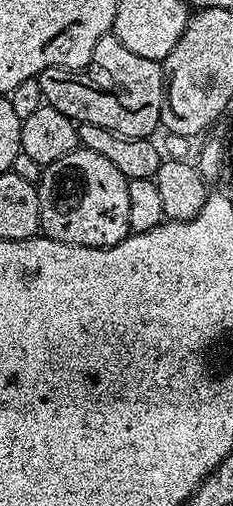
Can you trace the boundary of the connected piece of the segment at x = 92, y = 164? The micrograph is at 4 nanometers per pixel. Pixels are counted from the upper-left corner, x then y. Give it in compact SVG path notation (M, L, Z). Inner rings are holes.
M78 147L72 153L63 155L63 159L44 166L41 180L37 185L41 208L40 232L64 245L78 245L92 249L107 249L110 245L118 245L120 241L130 236L127 223L129 182L129 178L123 175L123 171L119 171L119 167L115 167L109 160L103 159L103 155L95 151Z

